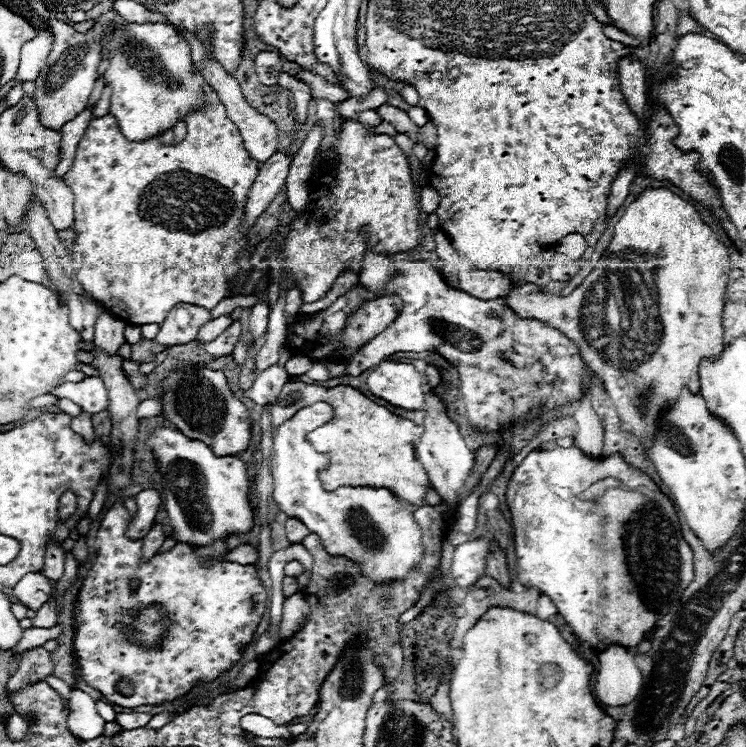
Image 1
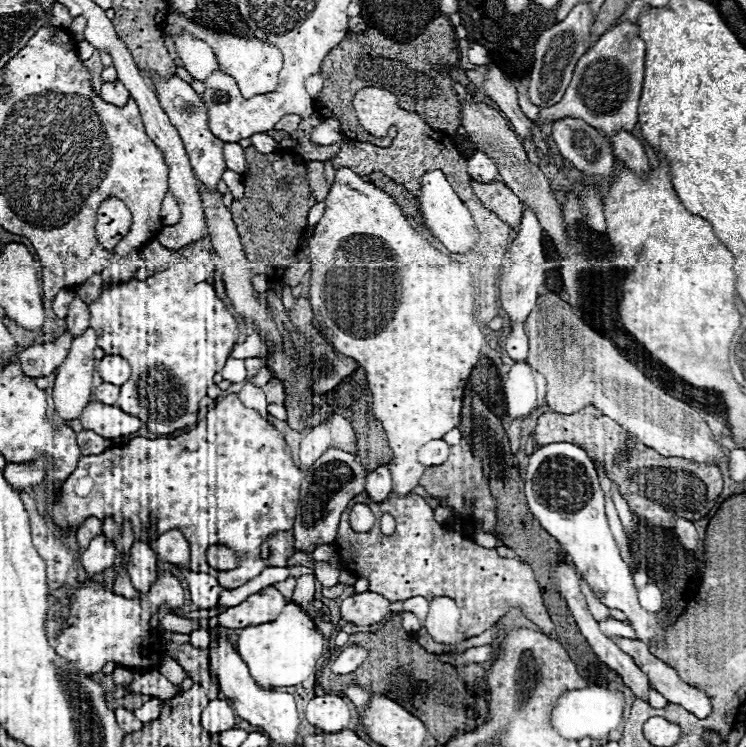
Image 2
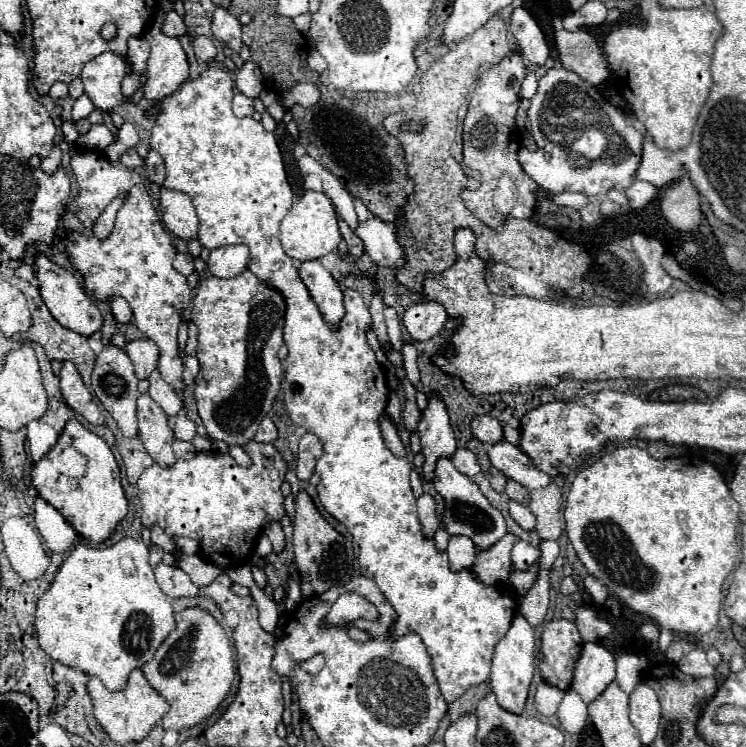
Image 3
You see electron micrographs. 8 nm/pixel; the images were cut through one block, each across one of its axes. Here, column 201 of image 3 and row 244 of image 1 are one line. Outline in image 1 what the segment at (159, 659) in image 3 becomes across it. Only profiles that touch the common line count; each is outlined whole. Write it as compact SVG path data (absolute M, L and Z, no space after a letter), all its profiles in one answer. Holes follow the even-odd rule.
M644 188L636 198L634 202L630 202L630 206L626 208L624 216L618 220L616 228L614 228L614 236L612 236L612 242L608 244L608 248L604 250L604 256L602 260L598 262L598 266L604 266L604 268L596 268L594 272L588 274L588 278L566 298L560 298L560 296L544 296L540 292L540 288L536 288L534 284L524 284L524 286L512 286L510 292L506 296L502 296L506 300L506 304L522 318L538 318L538 320L550 320L550 326L552 328L558 328L560 332L564 332L564 336L568 336L572 342L576 342L576 348L580 350L580 356L586 360L586 364L590 364L590 368L604 380L604 386L606 386L606 392L608 396L612 398L616 410L618 410L618 416L622 422L626 422L628 426L628 432L632 432L642 446L646 446L652 438L654 438L654 430L656 430L656 420L658 420L658 414L660 410L666 406L666 404L672 404L680 390L686 386L688 390L692 392L698 392L700 388L700 376L698 376L698 364L700 375L700 360L704 356L716 356L720 354L722 346L724 346L724 328L722 328L722 310L724 310L724 294L726 294L726 284L728 284L728 274L730 274L730 256L728 256L728 250L726 246L716 238L714 230L710 226L706 226L698 214L698 210L682 200L680 196L676 196L672 190L668 188ZM620 382L626 382L626 386L622 388ZM622 412L622 414L620 414Z

